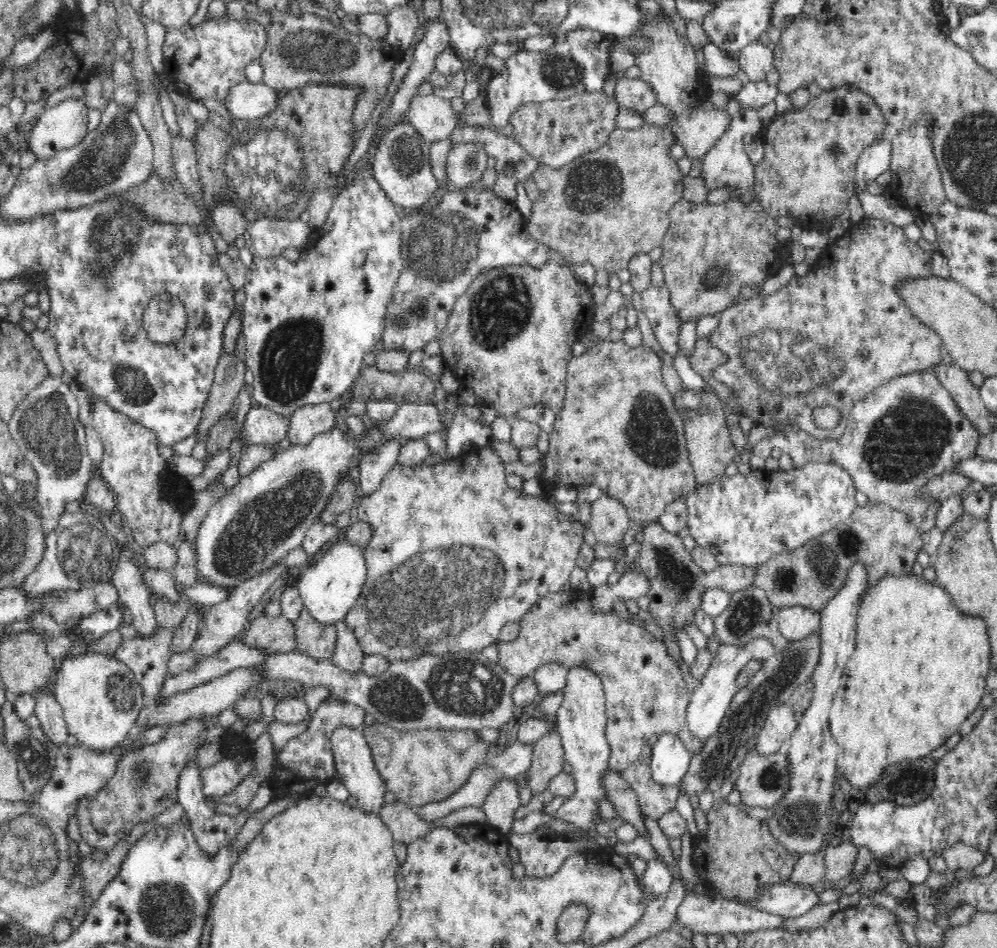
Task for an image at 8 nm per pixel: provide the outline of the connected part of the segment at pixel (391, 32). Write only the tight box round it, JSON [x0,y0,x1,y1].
[386,6,420,52]

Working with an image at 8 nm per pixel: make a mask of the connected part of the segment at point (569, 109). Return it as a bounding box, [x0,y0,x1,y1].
[512,90,620,167]

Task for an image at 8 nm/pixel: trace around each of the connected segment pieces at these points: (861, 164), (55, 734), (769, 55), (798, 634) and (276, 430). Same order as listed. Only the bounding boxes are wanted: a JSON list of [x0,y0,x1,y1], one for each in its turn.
[[854,140,891,194],[34,692,69,746],[737,39,775,81],[776,606,820,642],[239,407,290,445]]

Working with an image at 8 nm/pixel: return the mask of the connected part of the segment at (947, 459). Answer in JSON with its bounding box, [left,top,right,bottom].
[747,371,980,533]

